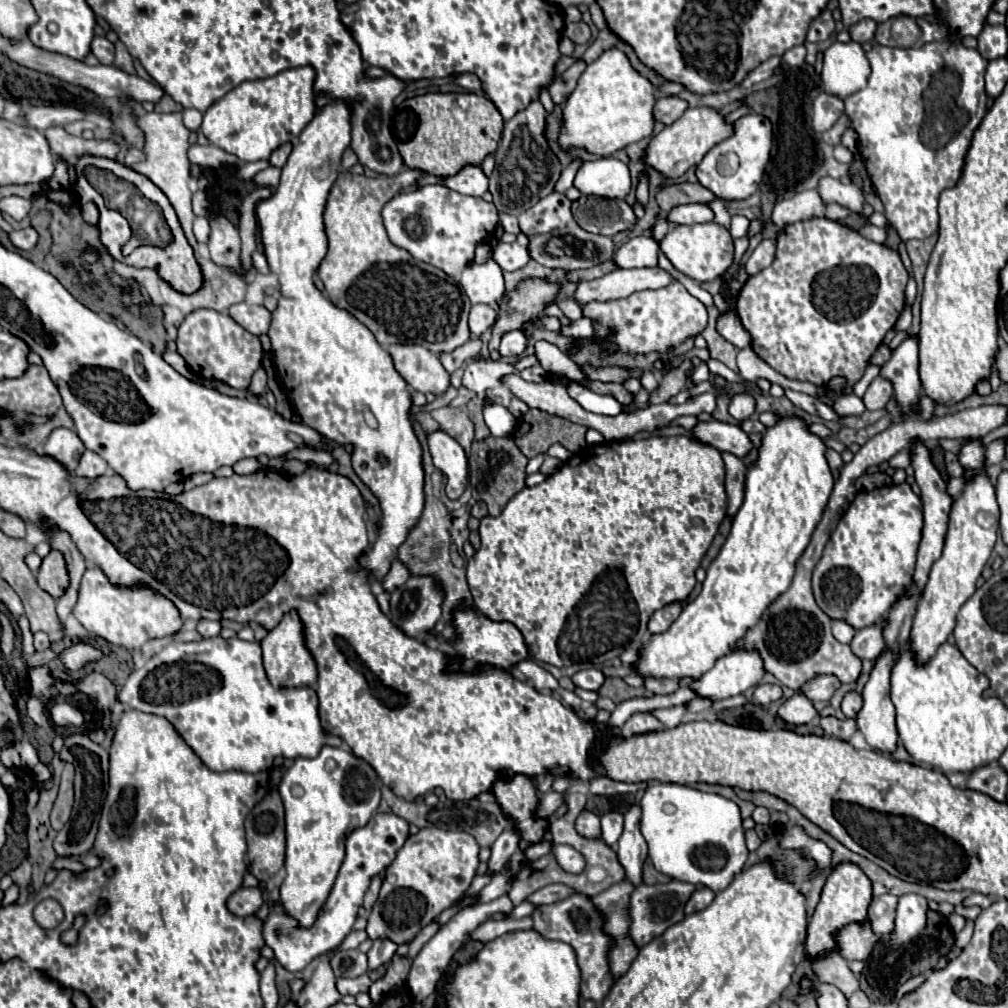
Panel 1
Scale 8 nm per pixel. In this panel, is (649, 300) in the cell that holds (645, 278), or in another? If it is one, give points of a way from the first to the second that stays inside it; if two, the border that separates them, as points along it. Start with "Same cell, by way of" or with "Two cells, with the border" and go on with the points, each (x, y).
Two cells, with the border (582, 305), (592, 301), (604, 302), (623, 299), (632, 295), (632, 293), (645, 291), (646, 289), (661, 289), (675, 280)

